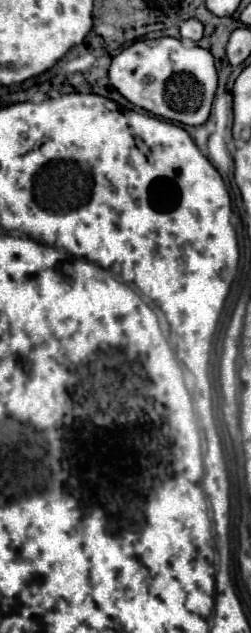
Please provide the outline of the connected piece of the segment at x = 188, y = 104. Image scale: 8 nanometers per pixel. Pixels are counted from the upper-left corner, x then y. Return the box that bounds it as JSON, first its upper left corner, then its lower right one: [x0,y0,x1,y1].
[108,37,218,125]

